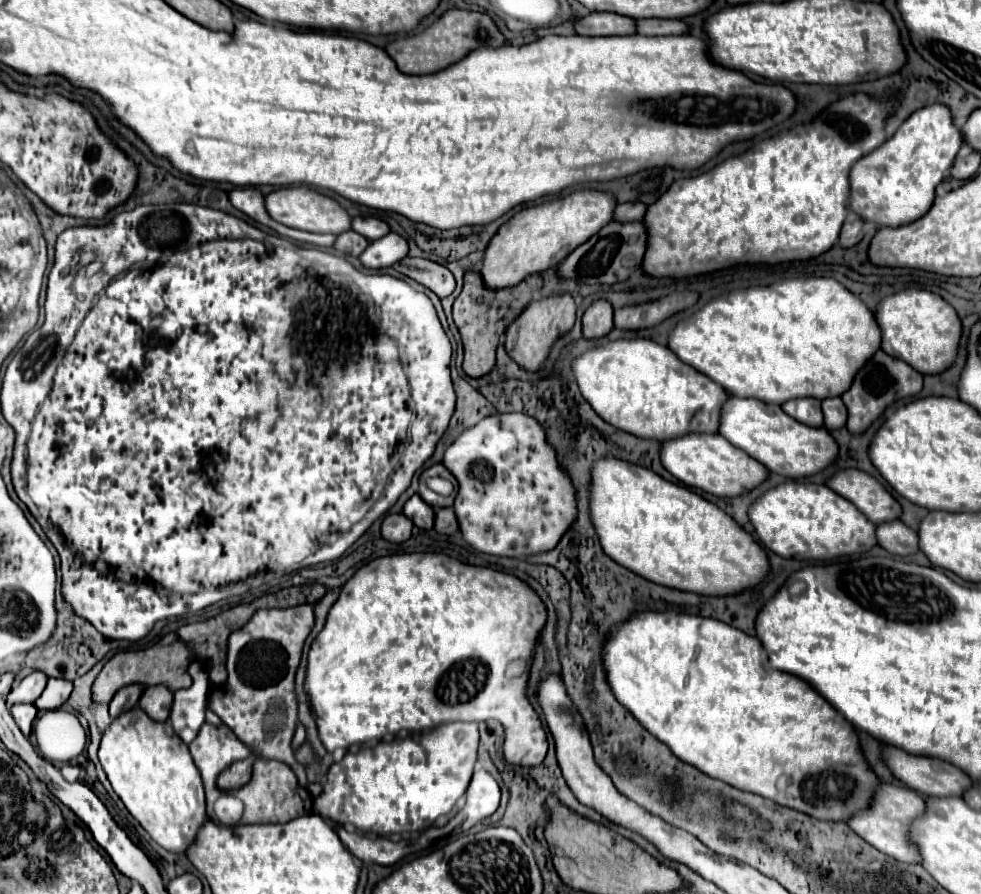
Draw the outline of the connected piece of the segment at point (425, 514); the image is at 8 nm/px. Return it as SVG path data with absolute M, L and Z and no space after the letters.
M412 495L404 505L404 515L410 517L410 521L420 529L432 529L434 527L434 509L420 499L420 495Z

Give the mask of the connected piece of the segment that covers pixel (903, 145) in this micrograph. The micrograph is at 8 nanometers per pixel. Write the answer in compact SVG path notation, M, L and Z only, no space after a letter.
M936 103L914 111L888 141L854 163L850 171L850 211L860 215L864 221L886 227L902 227L906 223L912 223L914 219L920 219L932 207L934 189L944 179L944 173L952 167L956 151L962 145L962 133L952 125L952 113L950 109L946 109L946 105Z

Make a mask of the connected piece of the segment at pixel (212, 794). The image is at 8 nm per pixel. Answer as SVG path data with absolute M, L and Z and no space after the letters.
M204 723L196 739L190 743L190 753L204 781L208 817L210 815L214 817L212 805L218 799L218 785L216 785L218 773L222 773L234 761L246 759L250 755L250 749L240 739L236 739L232 729L226 727L224 723L218 727Z

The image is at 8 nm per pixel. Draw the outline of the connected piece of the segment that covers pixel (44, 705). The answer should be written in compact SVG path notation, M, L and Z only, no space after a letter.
M48 679L48 685L46 685L44 693L36 699L34 705L40 711L60 709L68 701L72 689L74 689L74 685L70 681L66 681L66 679Z

